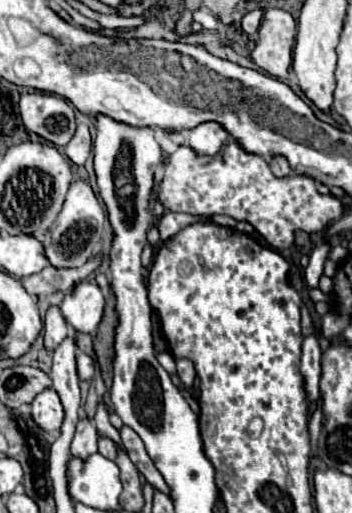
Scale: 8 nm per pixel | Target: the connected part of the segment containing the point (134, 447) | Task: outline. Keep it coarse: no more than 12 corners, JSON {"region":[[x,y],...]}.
{"region":[[121,429],[129,459],[157,491],[171,497],[169,485],[149,459],[139,435]]}

